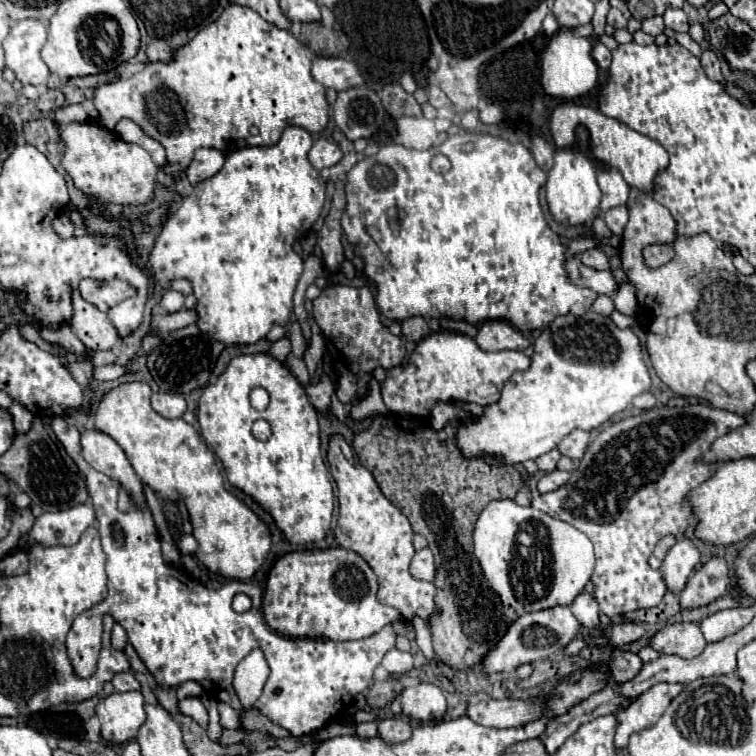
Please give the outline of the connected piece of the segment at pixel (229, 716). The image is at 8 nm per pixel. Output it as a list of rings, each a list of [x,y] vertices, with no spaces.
[[[219,703],[219,715],[221,715],[221,727],[223,729],[239,729],[241,727],[239,715],[227,703]]]

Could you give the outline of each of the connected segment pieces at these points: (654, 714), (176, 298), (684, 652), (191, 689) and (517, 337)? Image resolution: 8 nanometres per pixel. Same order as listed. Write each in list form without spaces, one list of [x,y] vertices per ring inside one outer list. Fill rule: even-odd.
[[[657,683],[643,695],[639,695],[627,709],[617,715],[615,747],[627,747],[629,735],[653,725],[663,711],[683,691],[683,683]]]
[[[169,289],[169,291],[161,297],[161,301],[159,301],[159,309],[165,311],[165,313],[173,313],[173,311],[183,309],[183,301],[185,301],[185,297],[183,297],[179,291]]]
[[[673,623],[657,631],[651,637],[649,645],[665,655],[679,655],[691,659],[699,655],[707,643],[703,639],[699,623]]]
[[[183,683],[179,689],[177,689],[177,699],[183,701],[187,697],[199,697],[201,695],[201,685],[199,683]]]
[[[505,321],[483,323],[475,341],[483,351],[503,351],[503,349],[523,351],[529,347],[529,341]]]

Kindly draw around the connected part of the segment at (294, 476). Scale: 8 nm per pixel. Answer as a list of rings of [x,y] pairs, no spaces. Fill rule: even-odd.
[[[255,353],[255,355],[241,355],[231,359],[225,373],[219,375],[219,379],[205,387],[199,407],[197,407],[197,419],[201,427],[201,435],[205,443],[215,451],[215,455],[221,459],[227,479],[231,485],[243,489],[247,495],[251,495],[265,511],[271,513],[279,529],[285,533],[289,543],[305,545],[321,541],[329,527],[333,517],[333,489],[327,477],[327,467],[321,457],[321,435],[319,435],[319,419],[317,411],[313,409],[305,387],[293,377],[289,367],[271,355]],[[255,387],[267,389],[271,401],[265,411],[257,411],[249,403],[249,393]],[[257,419],[265,419],[271,425],[273,435],[269,441],[259,441],[251,435],[251,425]]]

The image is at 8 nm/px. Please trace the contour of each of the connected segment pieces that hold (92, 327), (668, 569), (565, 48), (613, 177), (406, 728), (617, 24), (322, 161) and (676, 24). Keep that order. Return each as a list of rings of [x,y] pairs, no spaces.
[[[79,291],[73,293],[73,307],[75,307],[75,315],[71,327],[87,349],[107,351],[119,343],[119,335],[117,331],[113,331],[107,313],[101,313],[97,307],[83,301]]]
[[[683,537],[681,541],[677,541],[661,565],[669,591],[673,593],[681,591],[687,583],[687,577],[695,571],[699,561],[701,561],[701,551],[695,547],[691,539]]]
[[[559,29],[551,37],[541,57],[541,85],[545,93],[551,97],[563,97],[563,99],[573,99],[589,93],[595,87],[597,73],[599,73],[599,67],[591,57],[591,49],[593,49],[591,39],[577,37],[573,35],[571,29]]]
[[[596,167],[597,183],[603,191],[601,197],[601,211],[607,211],[609,207],[617,207],[617,205],[625,205],[629,199],[629,191],[631,187],[625,183],[625,179],[621,177],[621,173],[617,169],[611,167],[599,171]]]
[[[391,717],[391,719],[383,719],[379,723],[379,735],[387,741],[387,743],[403,743],[409,739],[411,735],[411,725],[407,719],[403,717]]]
[[[611,7],[611,9],[609,9],[607,23],[609,23],[609,25],[613,25],[615,29],[625,29],[625,27],[627,27],[627,19],[625,19],[625,17],[623,17],[623,13],[621,13],[619,9],[615,9],[615,7]]]
[[[319,137],[309,151],[309,161],[315,169],[333,167],[335,163],[341,161],[341,157],[343,157],[343,151],[339,149],[339,145],[335,141],[325,139],[325,137]]]
[[[669,7],[665,13],[663,13],[663,19],[665,19],[665,27],[667,29],[673,29],[675,33],[685,33],[689,31],[689,17],[683,9],[673,9]]]

